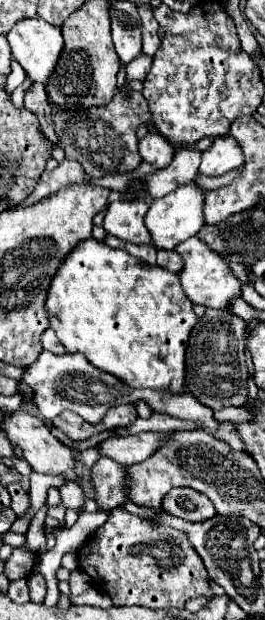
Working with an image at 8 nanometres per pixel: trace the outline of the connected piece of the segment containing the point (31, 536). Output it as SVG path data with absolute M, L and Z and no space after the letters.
M47 503L35 513L35 517L31 519L29 523L29 529L25 533L25 539L27 539L27 547L35 553L35 555L41 555L47 551L47 541L45 541L45 533L43 533L43 521L47 517Z

